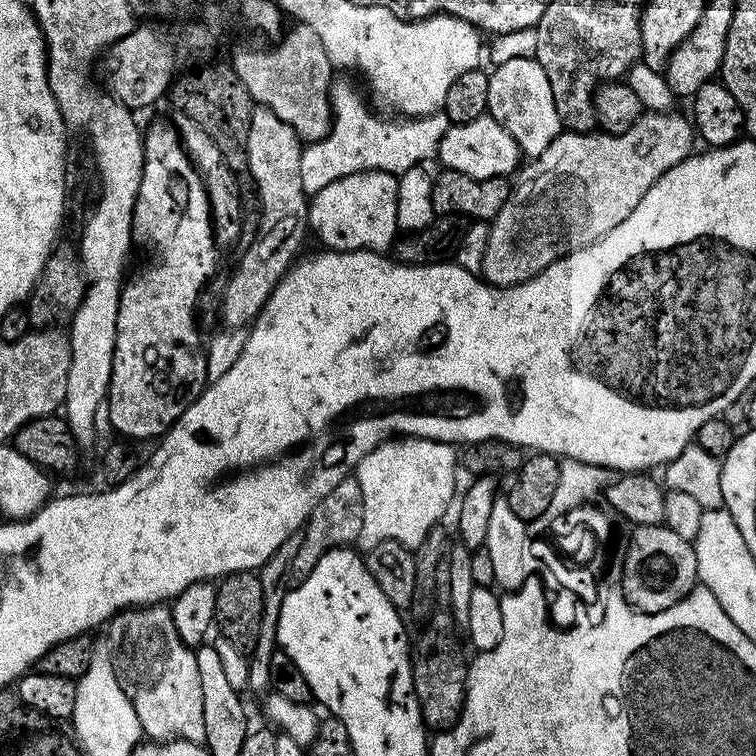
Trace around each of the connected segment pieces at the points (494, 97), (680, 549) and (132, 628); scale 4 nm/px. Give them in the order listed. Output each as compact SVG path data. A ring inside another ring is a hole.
M518 57L493 67L488 78L488 111L518 142L521 153L528 158L546 150L564 127L555 109L550 80L536 58Z
M641 524L633 527L623 553L619 576L620 584L624 587L623 599L636 611L666 610L697 587L696 550L693 541L678 538L678 534L674 534L674 530L664 524Z
M167 603L162 604L145 604L143 606L133 606L125 608L123 612L116 613L106 625L106 639L108 641L108 652L112 655L112 665L114 666L114 674L118 678L118 682L122 686L122 690L126 694L126 698L130 698L130 702L134 706L134 714L138 714L138 722L140 723L140 731L149 741L167 742L169 740L189 740L195 744L204 744L206 738L206 721L202 719L202 682L198 679L198 662L196 661L196 653L189 645L182 642L182 638L178 634L178 630L174 626L174 618L172 617L172 609Z

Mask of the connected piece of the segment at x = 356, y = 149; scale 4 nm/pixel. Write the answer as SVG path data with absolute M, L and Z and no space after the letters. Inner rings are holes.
M337 79L332 85L332 113L331 130L320 140L311 141L300 156L302 188L309 196L320 191L330 182L359 171L380 170L402 175L411 167L435 159L439 153L442 138L449 132L451 124L449 116L443 110L428 116L394 118L388 121L370 112L361 94L346 80Z

